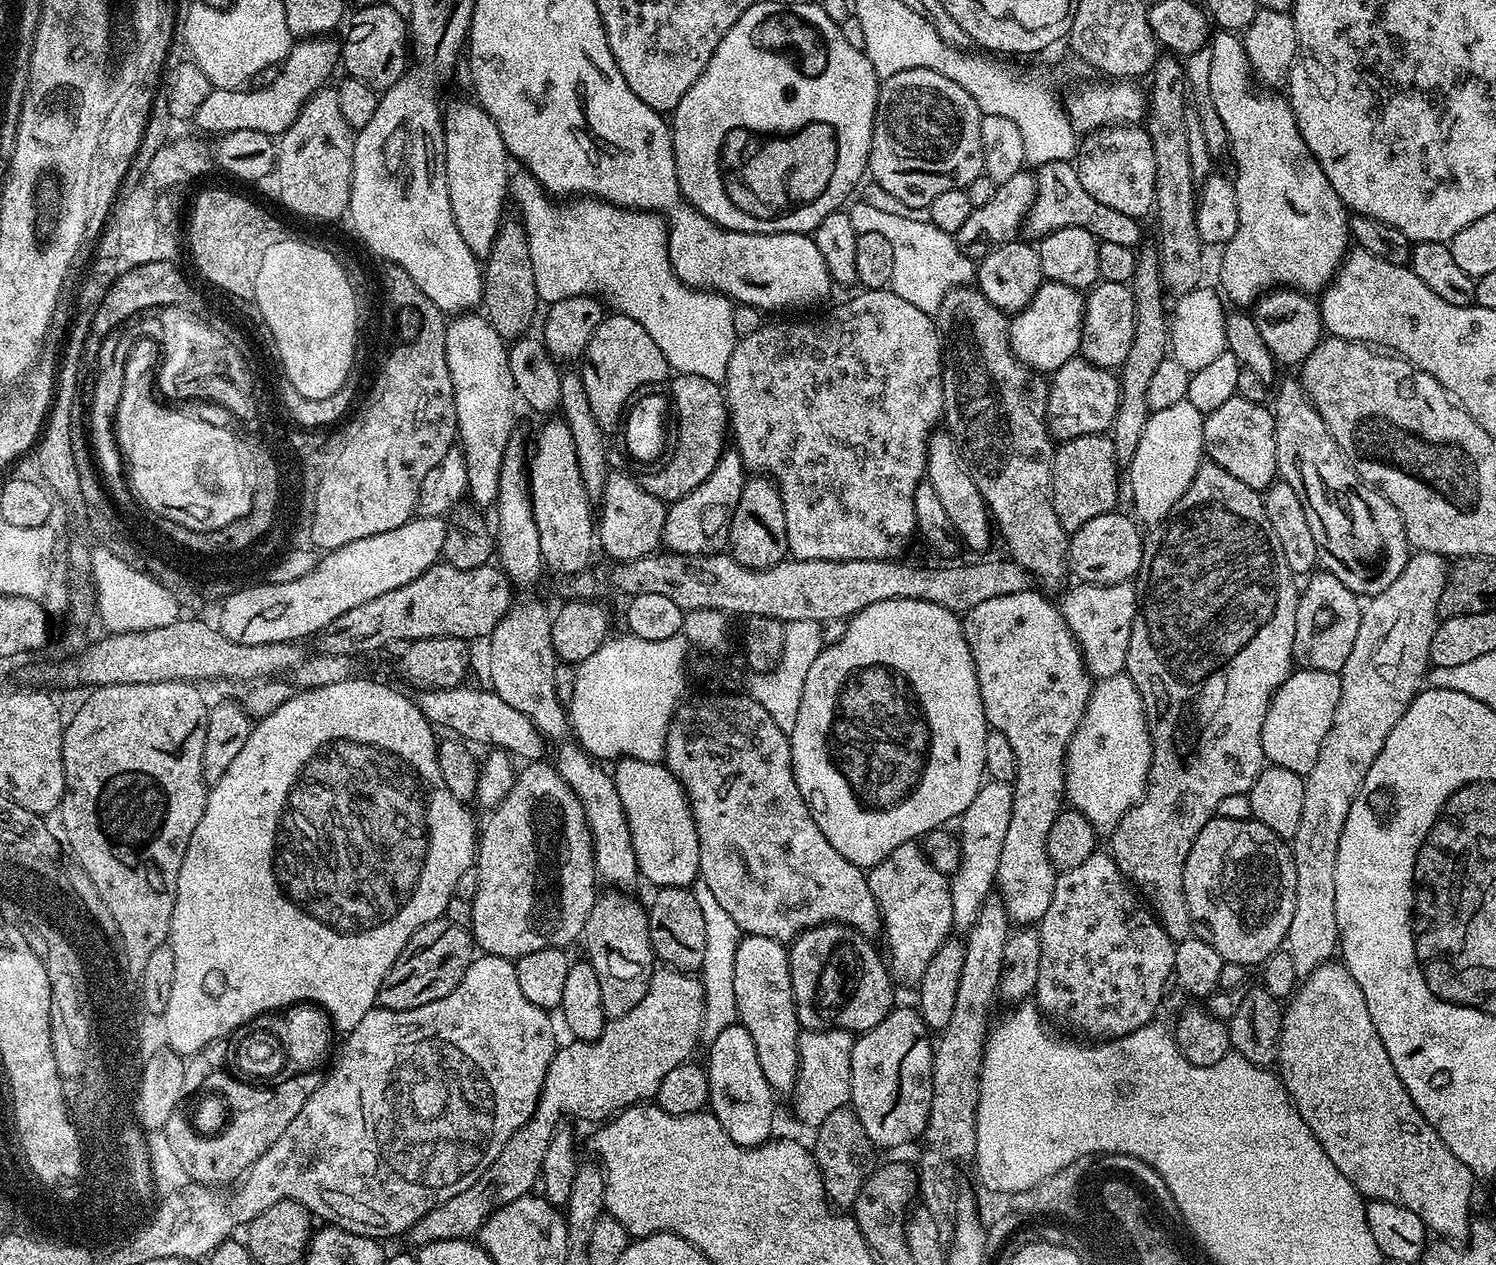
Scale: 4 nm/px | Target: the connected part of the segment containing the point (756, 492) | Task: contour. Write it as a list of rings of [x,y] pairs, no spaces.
[[[764,474],[745,479],[738,506],[731,509],[728,548],[739,564],[747,568],[769,568],[789,555],[786,538],[786,514],[775,480]]]

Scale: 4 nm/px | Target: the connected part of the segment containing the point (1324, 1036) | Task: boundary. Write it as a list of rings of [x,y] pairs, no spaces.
[[[1343,962],[1318,966],[1309,976],[1303,977],[1287,1004],[1283,1009],[1274,1064],[1302,1122],[1310,1126],[1322,1150],[1330,1154],[1330,1162],[1334,1162],[1360,1195],[1369,1201],[1381,1200],[1394,1206],[1406,1206],[1406,1210],[1414,1210],[1414,1214],[1422,1218],[1429,1233],[1452,1242],[1467,1241],[1474,1216],[1474,1173],[1454,1158],[1446,1142],[1438,1138],[1434,1126],[1430,1126],[1414,1106],[1406,1086],[1402,1086],[1394,1070],[1394,1062],[1390,1062],[1390,1054],[1386,1054],[1386,1046],[1382,1046],[1382,1038],[1378,1038],[1378,1030],[1374,1030],[1362,986],[1354,982],[1354,974],[1350,974]]]

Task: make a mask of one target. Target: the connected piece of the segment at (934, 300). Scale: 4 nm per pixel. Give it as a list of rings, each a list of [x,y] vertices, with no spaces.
[[[863,202],[849,203],[846,211],[850,226],[854,226],[857,236],[862,234],[882,234],[890,241],[894,250],[894,274],[890,290],[898,298],[906,298],[918,310],[935,314],[942,306],[942,298],[950,290],[971,285],[976,279],[977,265],[973,257],[958,247],[949,233],[938,230],[932,222],[913,222],[910,218],[901,218],[899,214],[885,214],[883,210],[874,210],[874,206]]]

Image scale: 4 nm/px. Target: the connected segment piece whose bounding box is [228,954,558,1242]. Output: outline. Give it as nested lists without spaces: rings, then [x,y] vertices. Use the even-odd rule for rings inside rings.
[[[487,954],[477,955],[466,970],[466,974],[462,974],[462,982],[457,988],[450,990],[450,994],[446,994],[446,998],[442,998],[438,1002],[426,1002],[426,1006],[418,1006],[410,1010],[390,1010],[379,1006],[371,1008],[366,1014],[366,1018],[362,1018],[362,1022],[358,1022],[358,1026],[354,1026],[354,1030],[343,1037],[344,1045],[341,1046],[340,1053],[337,1054],[336,1061],[333,1062],[332,1069],[328,1072],[328,1077],[325,1080],[323,1077],[322,1082],[317,1083],[316,1089],[308,1095],[306,1102],[302,1106],[302,1111],[298,1114],[298,1118],[294,1118],[294,1122],[290,1122],[290,1126],[286,1126],[286,1131],[282,1134],[282,1138],[278,1138],[278,1142],[274,1142],[274,1146],[270,1146],[270,1150],[266,1154],[262,1154],[262,1158],[258,1158],[258,1162],[254,1162],[254,1166],[250,1166],[248,1173],[239,1181],[238,1187],[235,1189],[237,1192],[228,1200],[229,1222],[247,1226],[258,1214],[262,1214],[262,1210],[270,1210],[270,1206],[274,1206],[274,1202],[293,1200],[302,1206],[306,1206],[313,1217],[320,1219],[321,1216],[324,1219],[321,1221],[337,1228],[345,1228],[359,1236],[368,1236],[372,1240],[381,1242],[387,1241],[387,1236],[403,1237],[410,1226],[414,1226],[414,1222],[418,1222],[418,1218],[422,1218],[422,1214],[430,1214],[430,1210],[436,1204],[446,1202],[446,1198],[454,1198],[454,1194],[462,1194],[462,1190],[467,1190],[469,1186],[474,1186],[474,1182],[478,1182],[478,1178],[482,1178],[482,1174],[486,1174],[486,1170],[492,1165],[494,1158],[498,1158],[498,1154],[502,1154],[502,1146],[506,1146],[508,1139],[535,1114],[536,1104],[540,1101],[540,1091],[546,1078],[546,1070],[550,1066],[552,1056],[556,1053],[558,1047],[556,1032],[552,1029],[552,1020],[548,1016],[551,1015],[545,1009],[534,1006],[534,1002],[529,1002],[526,999],[526,994],[522,994],[522,989],[518,987],[518,974],[516,973],[515,963],[501,956],[489,956]]]

